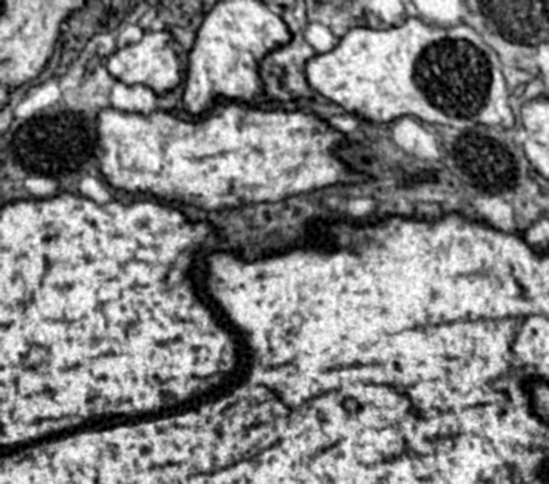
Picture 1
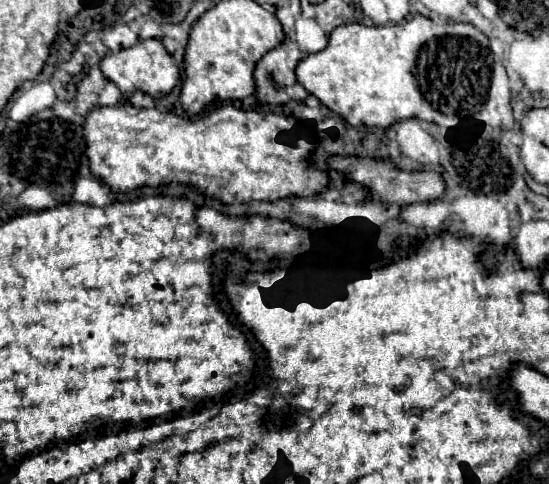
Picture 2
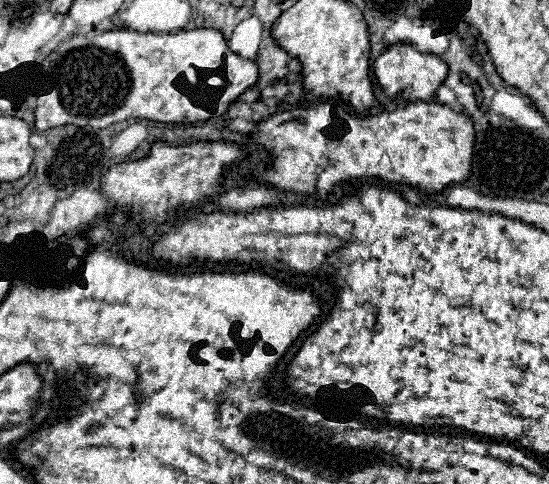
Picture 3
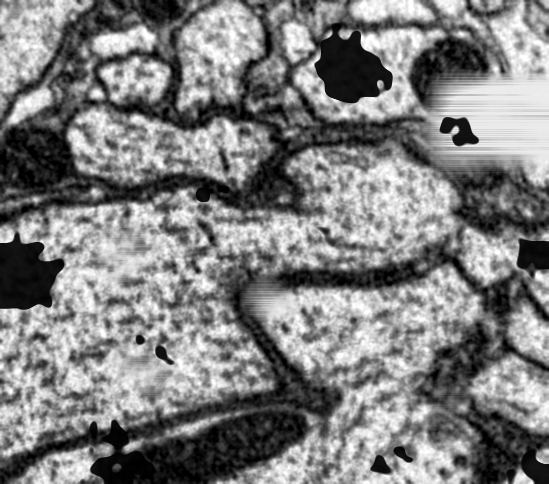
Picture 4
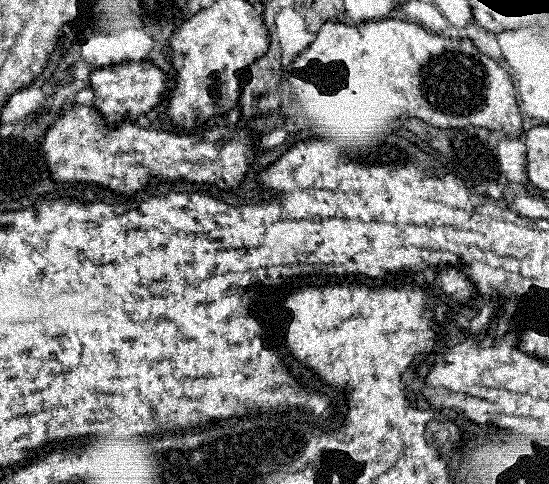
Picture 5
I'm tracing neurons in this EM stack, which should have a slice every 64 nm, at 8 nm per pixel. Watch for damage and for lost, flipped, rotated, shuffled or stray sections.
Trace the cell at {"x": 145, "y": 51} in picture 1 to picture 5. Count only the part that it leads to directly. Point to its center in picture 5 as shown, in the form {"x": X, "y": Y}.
{"x": 125, "y": 91}

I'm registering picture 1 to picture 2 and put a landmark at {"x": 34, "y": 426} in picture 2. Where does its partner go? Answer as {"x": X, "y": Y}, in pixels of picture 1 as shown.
{"x": 30, "y": 419}

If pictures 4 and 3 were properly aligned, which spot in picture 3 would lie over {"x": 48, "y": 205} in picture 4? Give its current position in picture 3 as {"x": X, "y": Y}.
{"x": 501, "y": 211}

